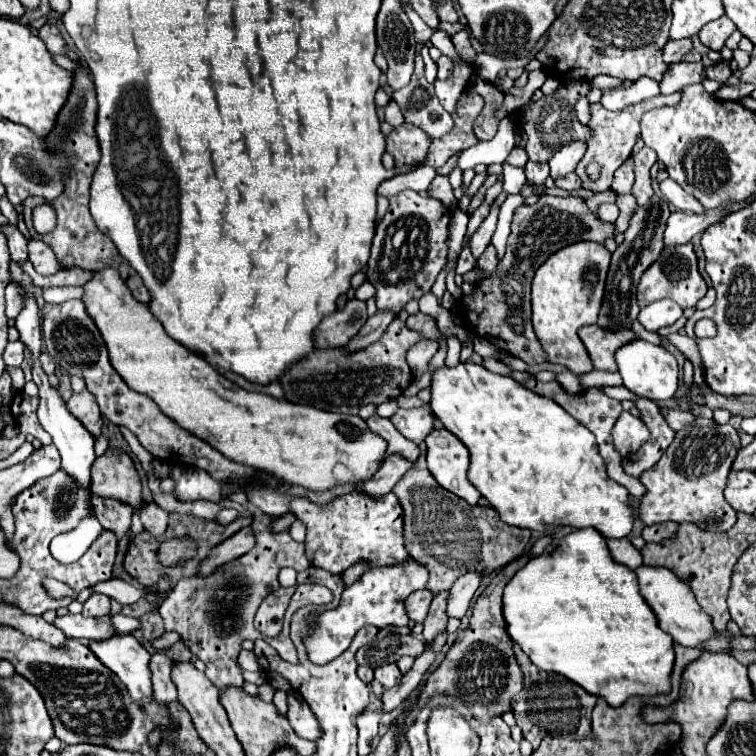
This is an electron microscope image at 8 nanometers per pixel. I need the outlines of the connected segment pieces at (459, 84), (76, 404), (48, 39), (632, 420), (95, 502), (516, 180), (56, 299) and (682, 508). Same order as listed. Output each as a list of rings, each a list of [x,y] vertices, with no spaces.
[[[454,66],[454,72],[450,78],[434,82],[436,96],[446,112],[456,110],[456,98],[460,98],[460,94],[464,92],[472,74],[474,74],[474,66],[470,66],[470,68],[468,66]]]
[[[84,390],[80,394],[72,394],[72,398],[66,404],[68,404],[68,410],[84,424],[84,428],[92,436],[100,436],[102,414],[100,414],[100,408],[98,408],[96,398],[94,398],[92,392]]]
[[[46,22],[46,24],[40,28],[38,36],[40,36],[40,40],[48,46],[48,50],[50,50],[52,54],[66,54],[66,42],[64,42],[62,32],[58,30],[56,24],[48,24],[48,22]]]
[[[622,411],[612,428],[612,442],[618,454],[626,456],[636,452],[648,440],[648,430],[644,423],[629,411]]]
[[[92,496],[92,508],[94,508],[94,514],[104,530],[114,532],[116,538],[122,538],[128,532],[130,518],[134,512],[132,506],[118,502],[118,500],[112,500],[112,498]]]
[[[504,164],[504,190],[522,190],[524,182],[526,182],[526,176],[522,168]]]
[[[76,286],[52,287],[43,290],[43,298],[47,303],[61,304],[72,299],[81,299],[84,289]]]
[[[698,416],[692,424],[684,426],[676,432],[674,442],[662,454],[660,462],[652,470],[646,470],[640,476],[640,482],[646,486],[646,494],[640,500],[640,518],[644,524],[660,524],[660,522],[690,522],[706,532],[728,532],[736,524],[736,510],[724,500],[724,488],[728,480],[728,472],[732,470],[732,462],[740,450],[740,438],[730,424],[716,424],[714,420]]]

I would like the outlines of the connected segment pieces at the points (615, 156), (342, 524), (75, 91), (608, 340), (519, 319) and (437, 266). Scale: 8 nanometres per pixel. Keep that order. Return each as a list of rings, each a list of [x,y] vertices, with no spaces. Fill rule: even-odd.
[[[675,92],[671,95],[657,95],[649,99],[645,99],[632,106],[626,106],[618,112],[608,112],[606,108],[602,108],[600,104],[592,104],[592,120],[588,126],[592,128],[593,134],[587,141],[587,150],[584,154],[584,158],[580,160],[580,166],[576,168],[576,174],[580,176],[582,180],[582,188],[590,190],[590,192],[604,192],[604,190],[610,190],[612,186],[612,178],[614,178],[614,172],[616,168],[626,162],[632,154],[634,148],[634,142],[636,142],[638,135],[640,134],[640,118],[642,114],[662,106],[674,106],[681,98],[680,92]],[[590,162],[596,162],[600,168],[602,168],[602,174],[600,174],[600,180],[592,182],[588,176],[586,176],[586,166]]]
[[[354,490],[322,508],[306,498],[294,498],[292,512],[308,530],[304,544],[310,564],[324,568],[330,574],[342,574],[346,568],[360,562],[370,562],[370,568],[378,568],[408,560],[404,548],[404,510],[392,492],[372,502]]]
[[[80,66],[74,74],[74,86],[68,96],[68,102],[64,104],[64,108],[58,114],[56,128],[46,136],[46,146],[50,150],[70,156],[70,162],[72,162],[72,172],[66,180],[64,194],[60,198],[56,198],[54,202],[50,202],[50,206],[56,212],[56,226],[48,234],[38,234],[32,226],[32,210],[36,208],[36,204],[46,204],[44,198],[28,198],[24,202],[24,222],[26,222],[32,238],[44,240],[46,244],[52,246],[62,268],[74,268],[76,264],[78,264],[78,268],[90,270],[90,272],[104,270],[104,268],[116,268],[120,272],[122,280],[126,282],[126,286],[132,290],[134,298],[142,304],[150,304],[150,292],[144,288],[142,278],[134,272],[134,268],[128,264],[126,258],[120,258],[120,252],[114,246],[114,242],[96,228],[96,224],[90,216],[90,210],[88,210],[90,182],[92,182],[92,176],[100,162],[100,148],[98,148],[98,138],[96,138],[94,126],[96,126],[96,90],[94,90],[90,76]],[[76,258],[78,258],[78,262],[76,262]]]
[[[592,324],[592,326],[584,326],[580,330],[580,338],[594,362],[596,370],[608,370],[614,372],[616,370],[616,360],[614,360],[614,352],[636,340],[638,336],[632,330],[620,330],[620,332],[612,332],[612,330],[602,330],[600,326]]]
[[[542,196],[532,206],[522,204],[514,212],[512,232],[510,232],[510,238],[506,244],[504,262],[500,262],[498,270],[492,272],[492,276],[474,284],[470,296],[462,296],[462,300],[460,300],[460,316],[464,320],[464,324],[468,328],[472,328],[472,324],[474,324],[474,330],[482,338],[490,340],[500,350],[506,350],[510,356],[524,360],[528,366],[542,364],[544,352],[534,334],[532,320],[530,320],[532,310],[528,310],[528,308],[530,308],[532,278],[534,278],[538,266],[542,266],[546,262],[544,258],[540,258],[540,254],[544,254],[544,246],[548,246],[548,242],[552,242],[552,246],[548,246],[548,254],[554,254],[560,248],[574,244],[574,242],[582,242],[582,240],[604,242],[606,236],[610,236],[610,234],[614,234],[614,226],[598,220],[588,210],[588,206],[584,204],[582,198]]]
[[[402,190],[388,198],[390,206],[386,216],[376,228],[366,280],[376,288],[378,310],[392,312],[394,316],[410,302],[430,292],[436,276],[448,264],[448,226],[450,210],[440,200],[424,198],[414,190]]]

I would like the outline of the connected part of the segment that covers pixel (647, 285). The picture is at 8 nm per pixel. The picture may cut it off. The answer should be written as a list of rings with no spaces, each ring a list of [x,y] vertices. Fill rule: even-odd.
[[[686,242],[678,246],[668,246],[660,252],[656,262],[652,262],[652,266],[648,266],[648,270],[642,274],[642,280],[638,284],[638,306],[644,308],[656,300],[672,298],[682,308],[690,308],[690,306],[696,306],[696,302],[706,294],[706,290],[708,286],[698,272],[696,254],[692,250],[692,244]]]

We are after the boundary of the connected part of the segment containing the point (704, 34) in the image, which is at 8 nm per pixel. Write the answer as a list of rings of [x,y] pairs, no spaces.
[[[724,16],[724,18],[718,18],[716,22],[710,22],[708,26],[704,26],[702,30],[700,30],[700,34],[698,34],[698,38],[700,38],[700,42],[704,44],[704,46],[708,46],[710,50],[720,50],[722,46],[724,46],[724,40],[734,32],[736,28],[732,26],[732,22]]]

